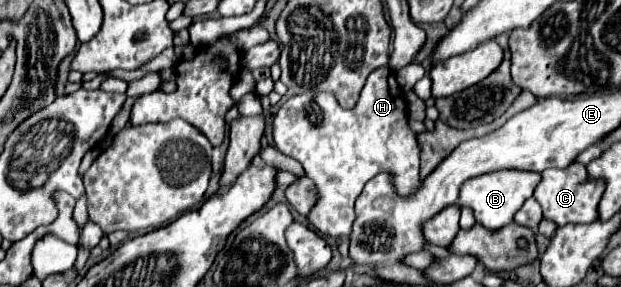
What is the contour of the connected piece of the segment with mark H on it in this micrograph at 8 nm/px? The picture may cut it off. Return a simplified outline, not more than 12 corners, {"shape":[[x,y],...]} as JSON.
{"shape":[[388,66],[342,110],[288,98],[274,142],[314,182],[308,220],[350,234],[378,172],[420,180],[406,96]]}

